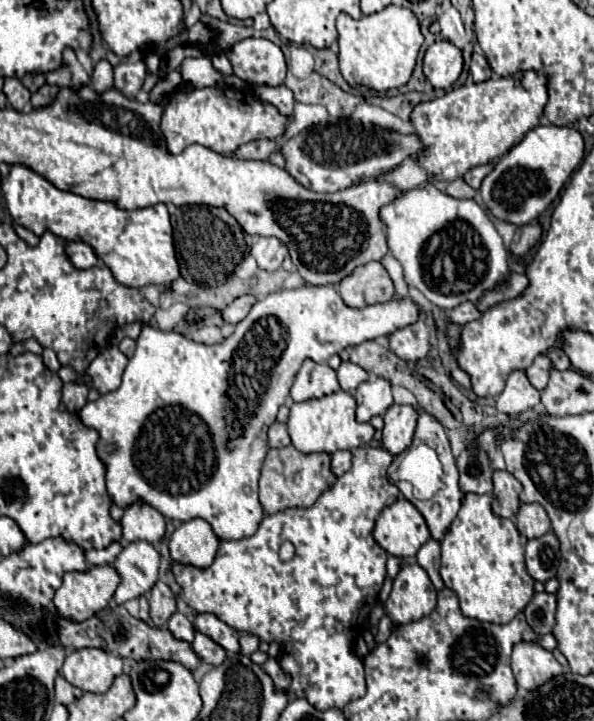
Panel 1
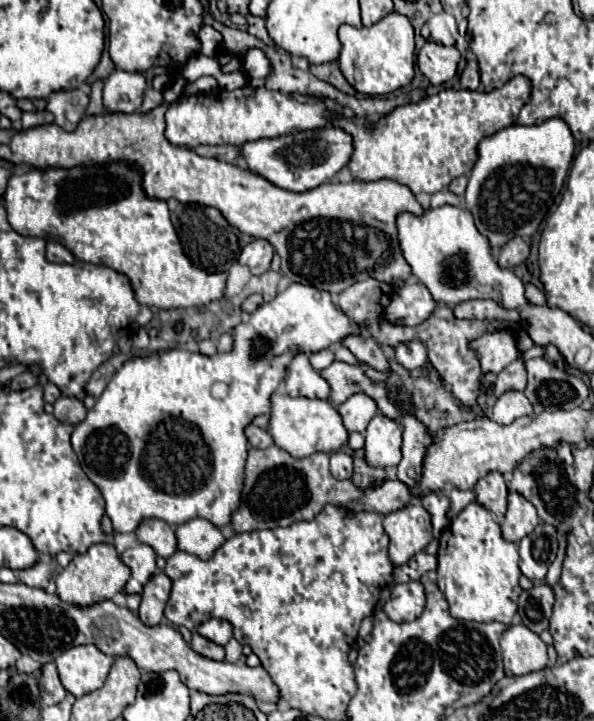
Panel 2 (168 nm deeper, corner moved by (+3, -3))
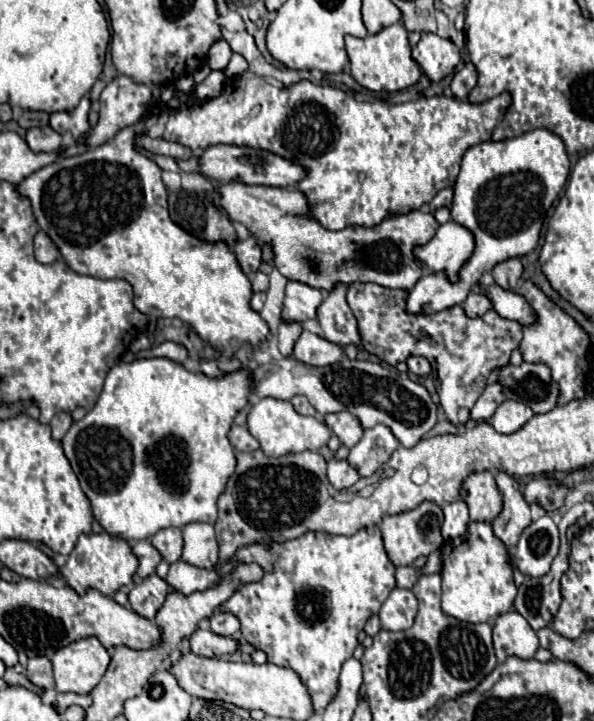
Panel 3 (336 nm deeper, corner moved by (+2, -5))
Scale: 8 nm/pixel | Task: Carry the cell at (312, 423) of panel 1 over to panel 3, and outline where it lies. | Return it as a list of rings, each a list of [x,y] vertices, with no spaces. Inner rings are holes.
[[[261,398],[255,402],[247,416],[247,428],[249,432],[259,440],[261,450],[267,456],[285,456],[285,454],[297,454],[297,452],[317,452],[319,448],[327,446],[331,432],[325,428],[325,422],[317,416],[301,416],[295,412],[291,402],[275,400],[275,398]]]

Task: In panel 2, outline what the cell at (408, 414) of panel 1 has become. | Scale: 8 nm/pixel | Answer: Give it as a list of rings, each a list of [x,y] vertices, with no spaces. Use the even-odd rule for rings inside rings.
[[[376,414],[364,436],[364,460],[376,468],[398,466],[402,452],[402,430],[396,420],[390,420],[382,414]]]

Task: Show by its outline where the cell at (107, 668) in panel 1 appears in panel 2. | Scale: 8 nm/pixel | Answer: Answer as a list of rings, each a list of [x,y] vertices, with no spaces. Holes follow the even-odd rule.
[[[92,644],[68,648],[56,658],[60,682],[76,698],[98,690],[104,684],[112,664],[114,658],[106,656]]]

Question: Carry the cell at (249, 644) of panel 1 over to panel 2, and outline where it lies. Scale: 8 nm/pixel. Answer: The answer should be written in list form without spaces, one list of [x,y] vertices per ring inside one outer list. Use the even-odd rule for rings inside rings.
[[[232,637],[225,646],[226,660],[231,663],[236,663],[242,655],[243,646]]]

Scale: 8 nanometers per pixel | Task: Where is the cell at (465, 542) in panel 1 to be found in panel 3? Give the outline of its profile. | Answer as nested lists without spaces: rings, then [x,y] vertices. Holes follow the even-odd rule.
[[[469,522],[467,532],[451,546],[441,548],[443,560],[443,612],[465,622],[493,622],[513,608],[517,586],[513,582],[511,554],[487,522]]]

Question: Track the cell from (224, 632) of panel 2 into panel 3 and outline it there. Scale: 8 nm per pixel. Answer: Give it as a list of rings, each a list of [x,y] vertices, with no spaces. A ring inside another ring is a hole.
[[[215,612],[209,620],[209,628],[219,636],[237,636],[239,620],[229,612]]]

